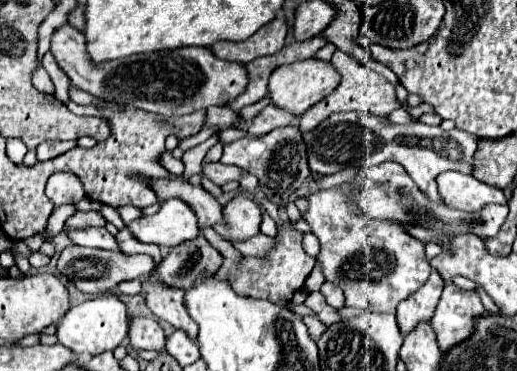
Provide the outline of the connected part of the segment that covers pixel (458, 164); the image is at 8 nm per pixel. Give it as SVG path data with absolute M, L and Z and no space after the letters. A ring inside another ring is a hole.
M338 112L326 118L316 130L304 134L308 146L308 164L312 172L318 174L336 174L348 166L374 166L386 160L394 160L406 168L418 188L430 196L436 204L442 202L438 196L436 176L446 170L456 172L474 172L474 152L478 150L478 142L472 134L462 132L458 128L444 132L438 126L426 124L392 124L384 116L362 114L362 112ZM408 144L424 144L424 146L408 146Z

